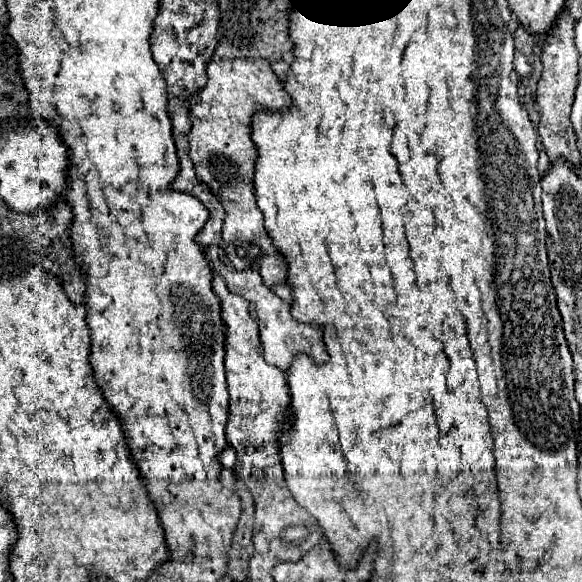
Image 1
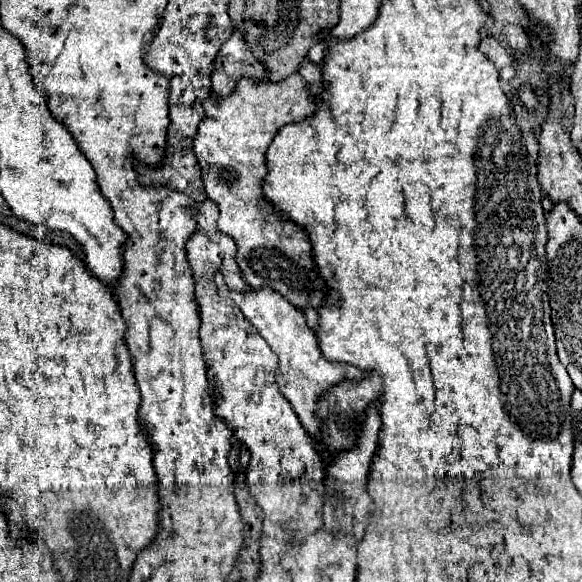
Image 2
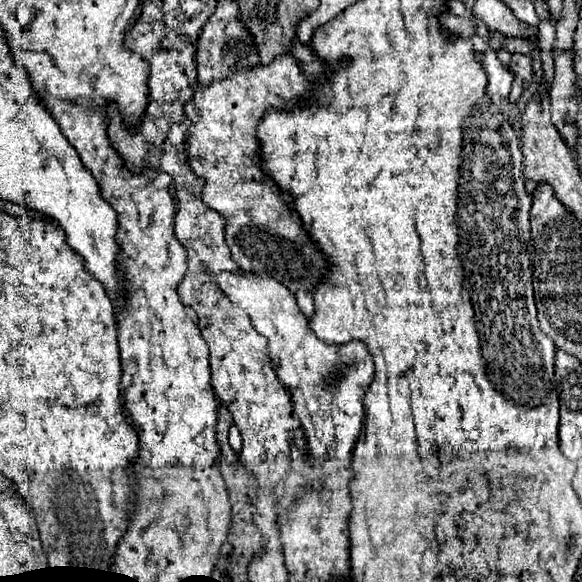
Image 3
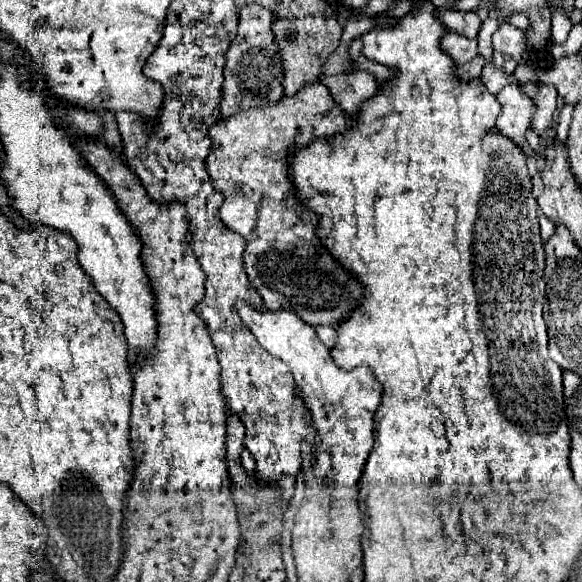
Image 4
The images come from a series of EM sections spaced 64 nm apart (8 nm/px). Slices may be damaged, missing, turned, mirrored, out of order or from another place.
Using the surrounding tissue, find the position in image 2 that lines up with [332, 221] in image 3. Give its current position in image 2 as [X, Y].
[348, 246]

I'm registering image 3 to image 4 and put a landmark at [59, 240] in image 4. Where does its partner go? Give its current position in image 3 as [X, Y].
[43, 220]

